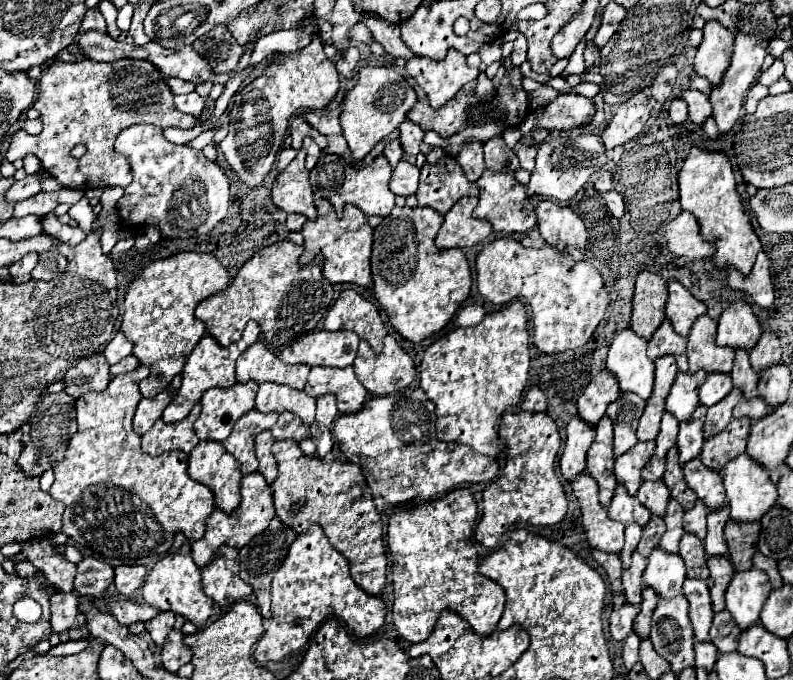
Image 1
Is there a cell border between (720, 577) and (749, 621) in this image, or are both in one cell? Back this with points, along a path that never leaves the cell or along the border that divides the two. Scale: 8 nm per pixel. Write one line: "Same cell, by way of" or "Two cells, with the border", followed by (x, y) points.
Two cells, with the border (726, 610), (725, 595), (728, 591), (729, 583), (732, 583), (733, 575), (736, 572)

